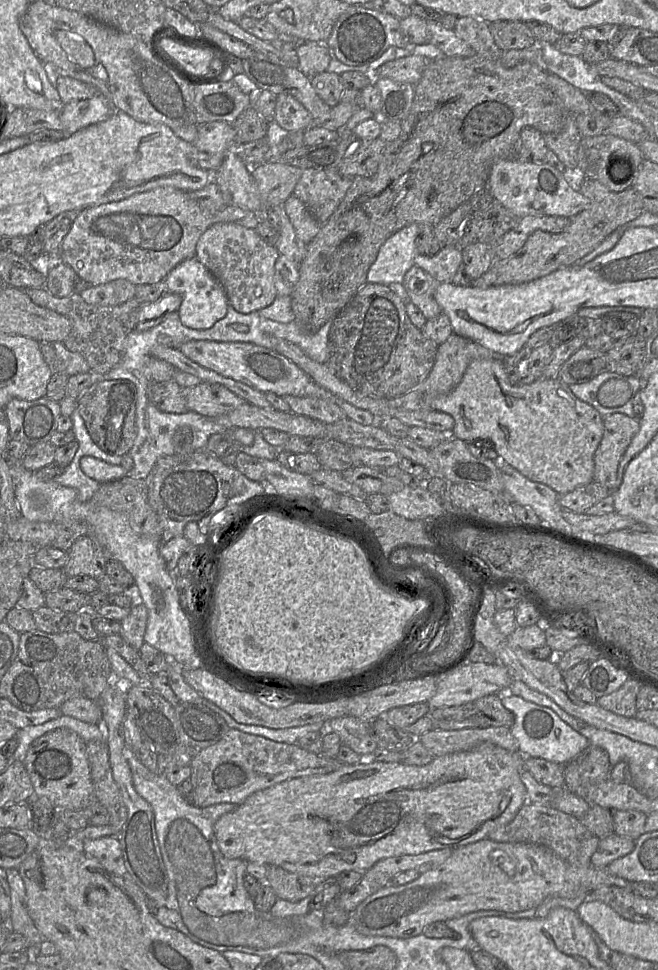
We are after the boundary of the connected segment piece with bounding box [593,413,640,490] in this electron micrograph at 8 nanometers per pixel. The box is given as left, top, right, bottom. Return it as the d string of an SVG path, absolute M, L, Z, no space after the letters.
M614 413L603 417L604 433L594 455L593 482L613 489L618 466L640 428L640 418Z

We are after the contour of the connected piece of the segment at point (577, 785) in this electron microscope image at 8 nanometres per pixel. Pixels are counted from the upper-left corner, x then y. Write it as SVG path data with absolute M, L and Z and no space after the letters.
M591 744L563 768L565 787L590 805L593 804L594 791L610 779L612 766L608 753Z

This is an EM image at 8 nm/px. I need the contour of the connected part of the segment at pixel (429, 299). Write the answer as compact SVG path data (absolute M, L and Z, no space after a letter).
M415 264L405 273L402 281L410 302L421 310L427 320L436 318L442 313L434 298L438 284L439 282L429 273Z

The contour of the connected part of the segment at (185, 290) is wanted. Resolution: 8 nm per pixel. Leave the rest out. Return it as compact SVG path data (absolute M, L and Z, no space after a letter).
M196 256L179 263L168 273L162 283L164 294L175 293L182 297L178 314L181 323L188 328L209 329L227 314L229 302L224 288Z

